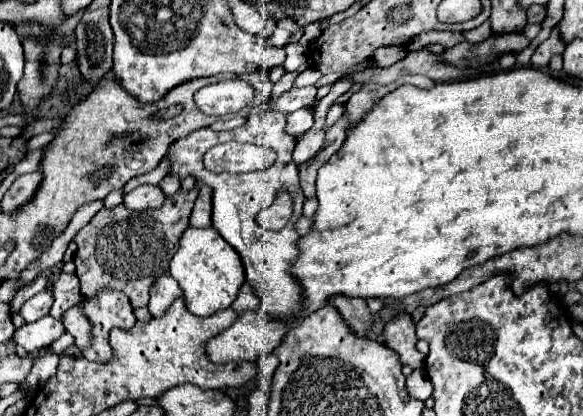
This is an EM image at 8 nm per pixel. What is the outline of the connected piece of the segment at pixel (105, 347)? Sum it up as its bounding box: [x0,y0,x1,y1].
[81,288,135,362]

